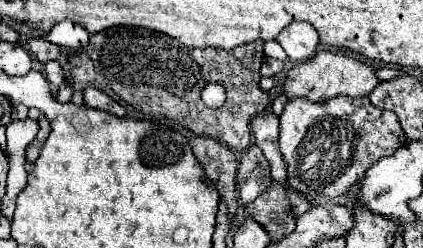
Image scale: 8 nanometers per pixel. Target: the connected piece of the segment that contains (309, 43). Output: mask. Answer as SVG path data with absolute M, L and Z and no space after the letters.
M293 22L277 36L277 42L283 46L291 60L303 62L316 54L319 32L307 22Z

